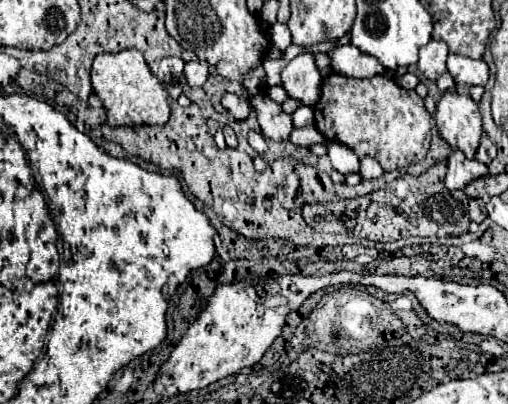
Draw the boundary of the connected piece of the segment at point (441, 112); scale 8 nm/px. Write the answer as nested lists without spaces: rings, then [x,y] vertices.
[[[445,92],[437,102],[435,122],[439,134],[451,144],[451,148],[461,150],[467,158],[475,156],[483,126],[479,106],[469,94]]]

